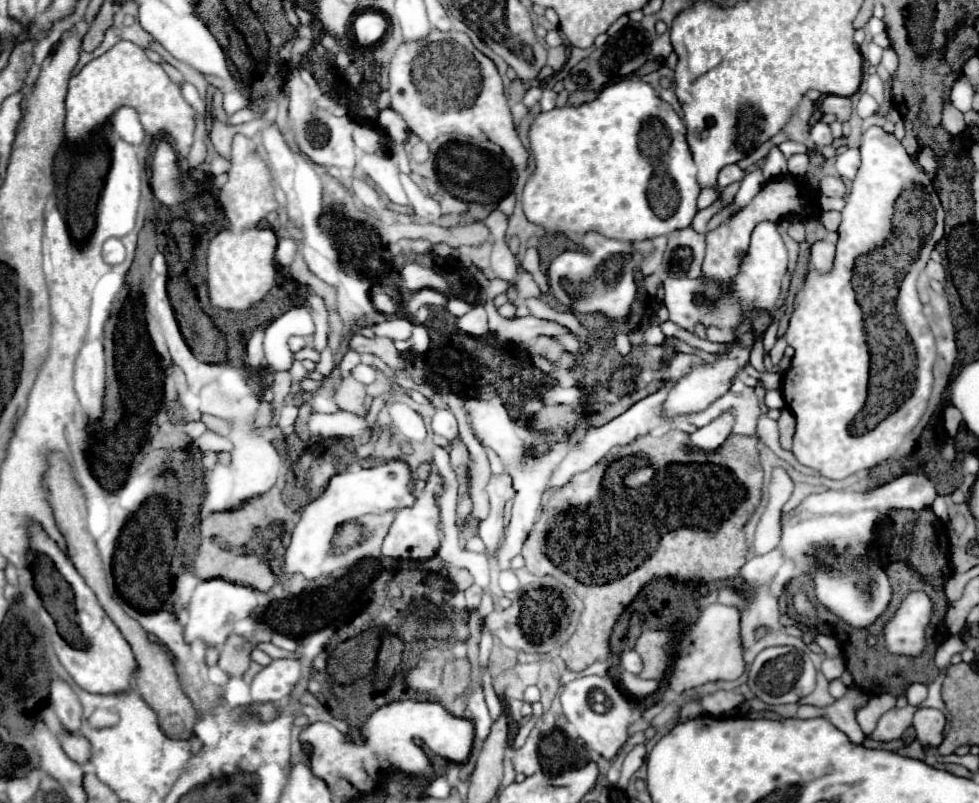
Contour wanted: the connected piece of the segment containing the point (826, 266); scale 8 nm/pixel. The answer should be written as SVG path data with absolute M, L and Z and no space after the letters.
M819 241L811 247L811 267L819 273L827 273L833 267L835 245L829 241Z

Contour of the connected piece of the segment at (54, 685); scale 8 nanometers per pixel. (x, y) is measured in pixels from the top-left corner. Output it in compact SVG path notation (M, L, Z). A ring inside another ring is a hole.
M53 679L49 683L49 705L55 709L65 731L77 733L81 727L81 703L75 691L61 679Z

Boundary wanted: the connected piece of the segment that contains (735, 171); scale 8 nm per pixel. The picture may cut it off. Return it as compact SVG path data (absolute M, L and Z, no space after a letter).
M727 165L719 173L719 187L727 187L735 181L741 181L745 177L745 171L739 165Z

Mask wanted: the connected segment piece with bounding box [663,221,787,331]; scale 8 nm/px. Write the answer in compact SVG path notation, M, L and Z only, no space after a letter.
M763 221L755 227L751 235L751 247L743 257L733 293L725 293L719 285L709 283L701 277L699 279L669 277L663 283L665 285L663 301L665 301L665 307L669 307L669 319L687 331L693 331L695 323L703 323L705 327L717 325L717 327L733 329L745 319L751 307L773 311L781 291L781 281L785 271L787 271L787 247L783 243L783 237L779 235L775 223Z

